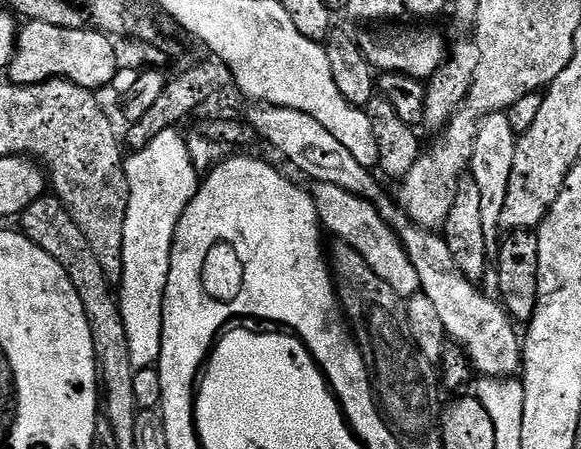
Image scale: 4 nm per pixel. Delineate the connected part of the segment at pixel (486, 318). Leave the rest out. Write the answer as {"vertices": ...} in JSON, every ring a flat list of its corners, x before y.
{"vertices":[[258,103,250,107,252,108,249,114,247,114,247,120,255,127,260,138,265,143,266,141,269,142,283,158,290,159,303,174,310,175,310,180,318,183,339,185,339,189,347,189,351,193,361,196,362,199,376,201,375,206,378,213,383,217,385,224,399,237,399,241,403,245,403,249,407,253,411,265,415,265,415,271,419,273,421,291,427,297,431,297,431,302,435,304,439,318,443,320,443,329,446,336,452,342,453,339,457,342,454,344,469,356,470,363,473,364,474,368,482,376,490,379,509,379,516,376,513,375,516,371,518,374,522,370,523,339,519,331,517,335,516,329,518,330,518,328,515,326,514,320,496,298,493,298,494,300,488,299,477,288,480,286,474,280,469,279,463,273,463,269,459,269,459,265,455,265,455,257,451,257,451,249,447,245,447,241,436,230,421,227,418,223,414,223,394,200,394,204,389,199,378,201,377,198,381,195,381,187,377,184,378,176,370,168,359,165,359,161,355,161,355,157,351,157,350,151,336,137,331,137,331,133,327,133,327,129,323,129,323,125,319,125,319,121,315,121,315,117,311,117,307,113,296,111,295,109,272,107,269,103]]}

